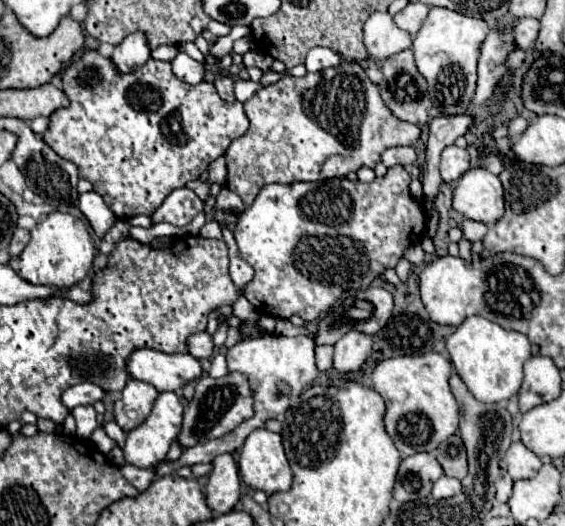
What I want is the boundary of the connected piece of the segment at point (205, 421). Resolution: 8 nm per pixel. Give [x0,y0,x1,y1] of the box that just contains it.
[176,373,254,449]

